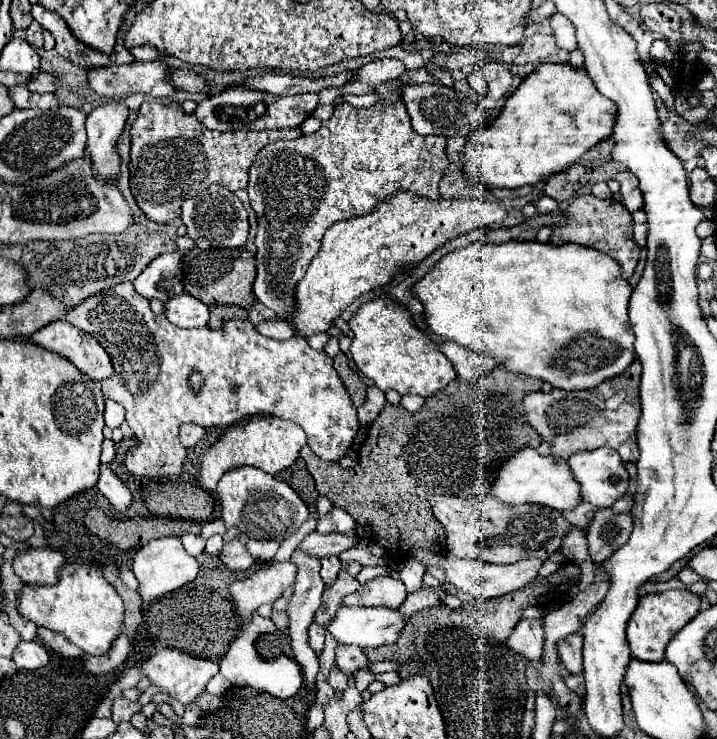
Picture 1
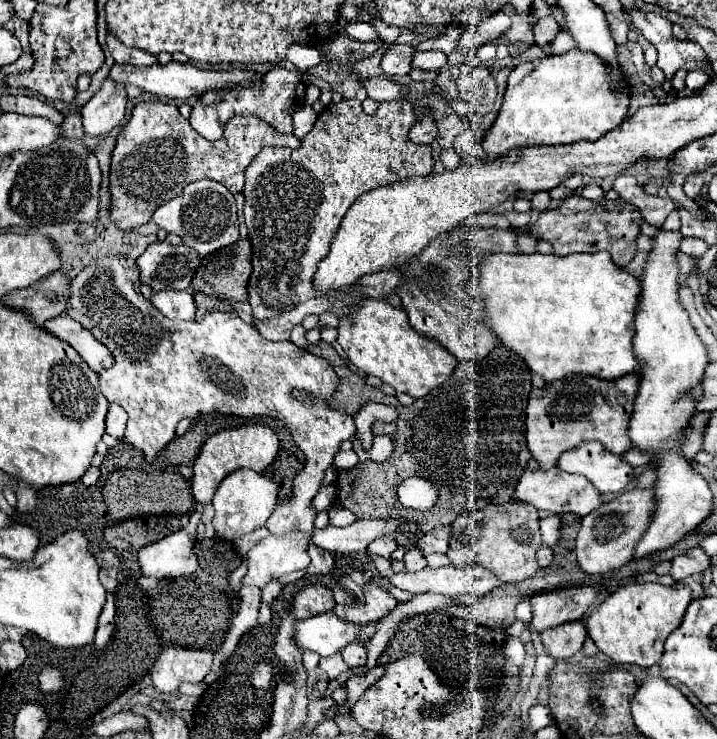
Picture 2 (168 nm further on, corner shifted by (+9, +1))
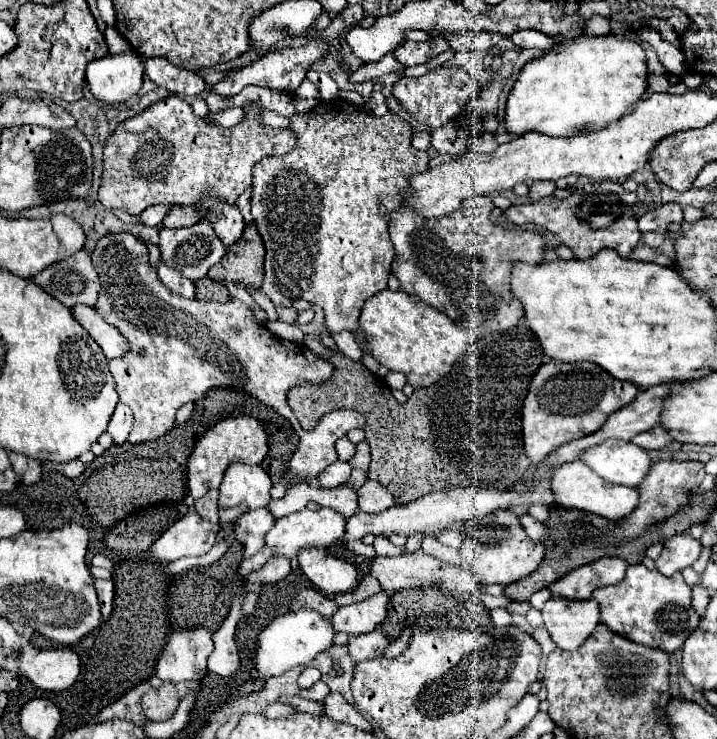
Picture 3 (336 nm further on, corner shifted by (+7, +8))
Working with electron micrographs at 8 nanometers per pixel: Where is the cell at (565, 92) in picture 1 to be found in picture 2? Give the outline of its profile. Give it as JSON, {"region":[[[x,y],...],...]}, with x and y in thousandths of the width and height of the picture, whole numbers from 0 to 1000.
{"region":[[[806,65],[781,73],[781,76],[764,76],[756,81],[728,84],[722,87],[711,103],[709,103],[709,119],[703,127],[700,146],[695,152],[692,165],[681,176],[675,187],[675,203],[695,214],[703,211],[714,200],[731,200],[731,198],[778,198],[778,195],[795,195],[806,189],[834,189],[845,179],[862,173],[876,152],[879,143],[879,119],[881,108],[868,97],[868,114],[870,122],[854,122],[854,103],[848,97],[848,87],[837,81],[826,70],[809,70]]]}

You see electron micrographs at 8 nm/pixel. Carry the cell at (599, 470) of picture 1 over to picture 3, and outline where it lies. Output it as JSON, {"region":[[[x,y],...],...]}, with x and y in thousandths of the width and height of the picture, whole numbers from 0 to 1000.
{"region":[[[845,594],[837,602],[817,605],[809,610],[806,621],[842,651],[879,659],[887,659],[907,632],[907,616],[898,608],[865,594]]]}

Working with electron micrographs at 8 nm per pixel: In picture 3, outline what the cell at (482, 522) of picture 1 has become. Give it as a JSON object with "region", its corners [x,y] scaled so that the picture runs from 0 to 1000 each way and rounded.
{"region":[[[695,689],[678,700],[650,705],[642,721],[647,727],[642,751],[647,762],[672,783],[667,789],[711,792],[739,778],[759,756],[759,737],[745,735],[725,710],[725,700],[720,700],[720,694],[709,689]]]}

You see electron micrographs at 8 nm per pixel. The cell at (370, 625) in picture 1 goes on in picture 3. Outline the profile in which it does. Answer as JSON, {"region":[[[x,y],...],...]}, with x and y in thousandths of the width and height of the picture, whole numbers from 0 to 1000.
{"region":[[[418,824],[413,829],[399,829],[385,835],[360,862],[360,884],[357,884],[357,905],[351,908],[354,919],[374,919],[382,913],[393,913],[396,908],[427,900],[444,884],[463,876],[466,867],[466,846],[463,838],[441,829],[438,824]]]}

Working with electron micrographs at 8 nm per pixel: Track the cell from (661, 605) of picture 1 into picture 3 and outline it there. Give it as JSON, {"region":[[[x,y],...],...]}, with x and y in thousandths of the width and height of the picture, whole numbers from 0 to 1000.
{"region":[[[876,765],[873,781],[862,792],[828,800],[828,811],[837,819],[840,846],[881,870],[923,878],[926,884],[948,878],[954,862],[974,846],[974,829],[965,821],[965,797],[957,792],[951,775],[926,781],[918,773],[904,773],[898,765]]]}

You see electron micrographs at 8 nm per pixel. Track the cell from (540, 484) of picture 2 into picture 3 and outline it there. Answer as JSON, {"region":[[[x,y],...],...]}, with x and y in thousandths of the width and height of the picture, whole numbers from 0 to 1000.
{"region":[[[795,624],[795,627],[787,627],[778,635],[773,635],[773,640],[770,640],[770,667],[773,667],[773,681],[781,683],[781,686],[831,694],[831,697],[840,697],[845,702],[865,702],[865,700],[876,697],[890,681],[887,659],[854,656],[848,651],[840,651],[812,624]]]}

